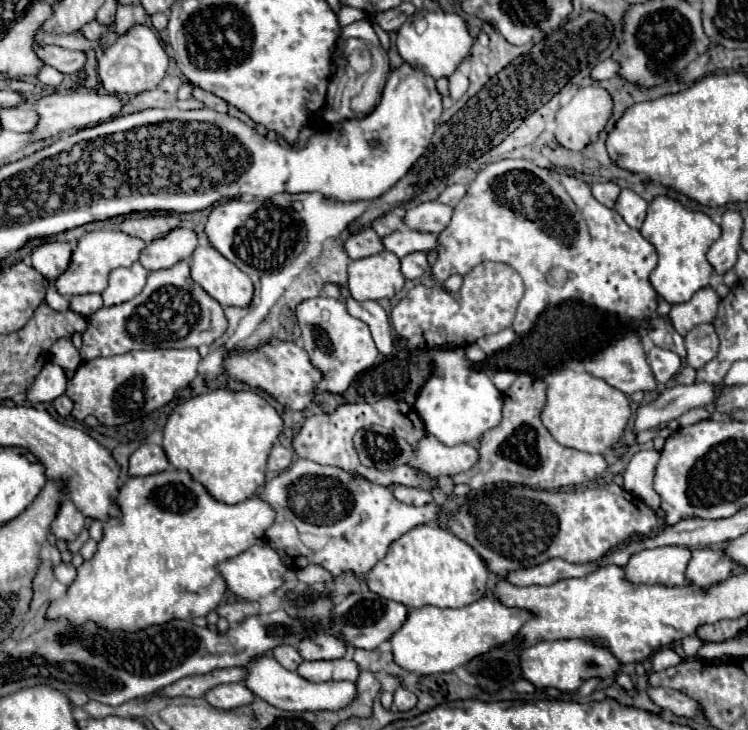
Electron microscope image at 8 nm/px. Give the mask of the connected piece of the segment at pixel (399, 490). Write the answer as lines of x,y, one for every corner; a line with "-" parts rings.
396,486
394,488
394,496
396,500
404,502
404,504
412,504
412,506
424,506
432,502
432,494
420,488
408,488
408,486

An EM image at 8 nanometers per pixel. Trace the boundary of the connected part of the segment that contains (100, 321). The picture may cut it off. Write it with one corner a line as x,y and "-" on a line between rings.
188,260
160,272
150,272
144,290
118,306
102,308
92,314
90,326
84,332
84,346
80,350
82,360
94,360
100,356
116,356
130,350
156,350
156,348
198,348
212,344
226,330
228,322
222,306
208,296
190,278

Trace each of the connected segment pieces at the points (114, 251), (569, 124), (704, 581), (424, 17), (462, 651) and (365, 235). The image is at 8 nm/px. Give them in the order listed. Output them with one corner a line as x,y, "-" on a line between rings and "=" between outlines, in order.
96,230
80,238
72,262
68,270
56,280
56,288
62,296
76,296
76,294
90,294
90,292
104,292
108,286
108,274
120,266
132,266
138,262
140,252
144,252
146,242
134,236
128,236
120,230
=
586,86
556,114
556,140
568,150
582,150
604,130
612,114
612,98
600,86
=
694,550
686,568
686,584
708,590
732,574
732,562
722,550
=
418,10
414,12
398,30
396,46
404,62
408,62
412,68
418,68
432,78
450,76
456,66
462,62
462,58
468,56
474,40
468,34
468,28
464,20
454,12
430,12
430,10
=
496,596
480,598
464,608
422,606
418,610
408,610
404,624
390,636
388,642
392,644
396,664
414,676
442,674
464,666
474,656
484,654
498,644
508,642
528,618
528,612
506,608
=
364,228
360,232
350,234
344,248
352,260
358,260
358,258
380,254
384,250
384,244
380,244
380,240
382,238
376,236
376,232
372,232
372,228

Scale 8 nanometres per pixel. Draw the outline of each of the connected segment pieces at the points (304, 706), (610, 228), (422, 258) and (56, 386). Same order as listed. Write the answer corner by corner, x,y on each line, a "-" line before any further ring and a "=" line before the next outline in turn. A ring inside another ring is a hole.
262,656
260,660
254,660
252,664
246,666
248,676
246,676
246,686
254,692
254,696
266,700
268,704
282,708
282,710
340,710
352,704
356,700
356,684
354,682
308,682
296,672
286,670
280,666
274,658
=
500,160
488,164
478,172
474,182
468,184
466,196
454,208
450,226
438,234
438,258
432,266
432,276
444,282
452,274
470,272
484,260
512,266
526,284
526,294
518,304
512,324
512,330
518,336
528,334
548,306
562,304
564,300
580,300
600,310
628,316
630,320
652,318
658,306
656,290
648,280
650,272
656,268
654,246
638,230
630,228
616,210
610,216
610,210
594,200
590,186
584,180
538,168
528,160
-
594,226
600,228
600,244
594,238
596,232
590,234
590,228
=
414,252
414,254
408,254
404,258
400,258
402,262
402,274
408,278
408,280
416,280
424,274
424,270
428,268
428,260
426,260
426,254
422,252
=
46,364
42,368
42,372
38,374
38,378
34,380
34,384
28,390
28,400
38,404
38,402
52,402
58,396
62,396
66,392
66,372
64,368
56,366
56,364

